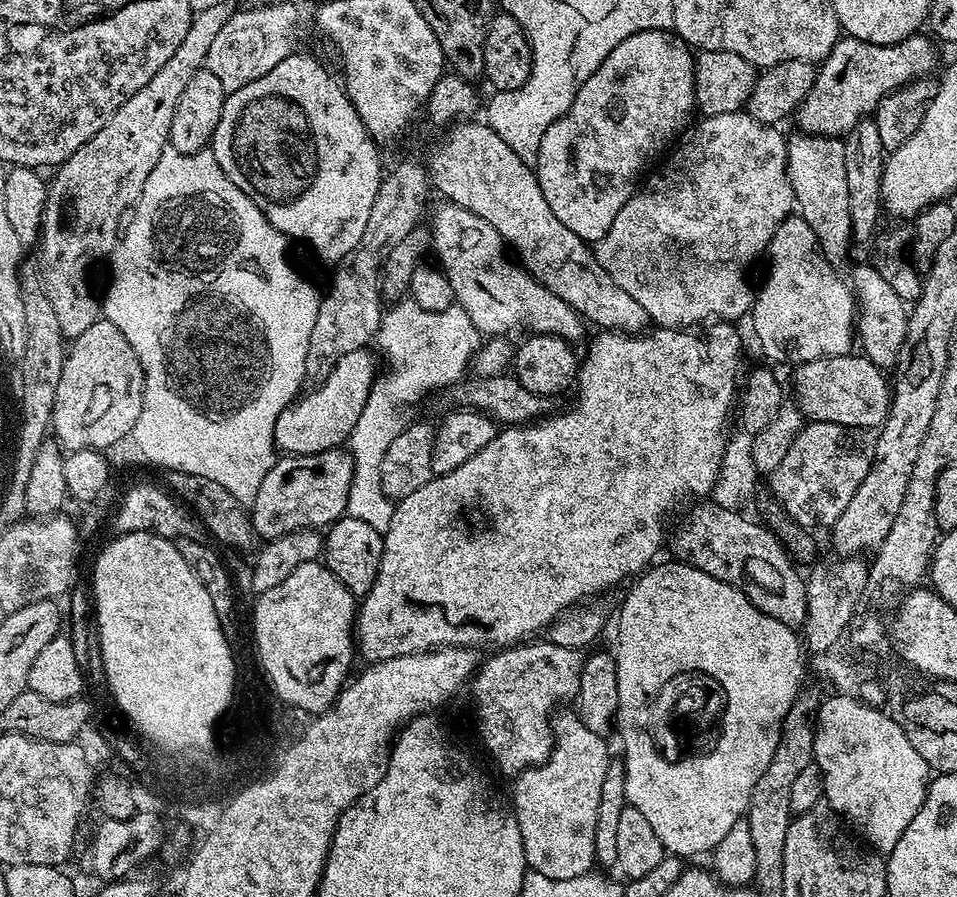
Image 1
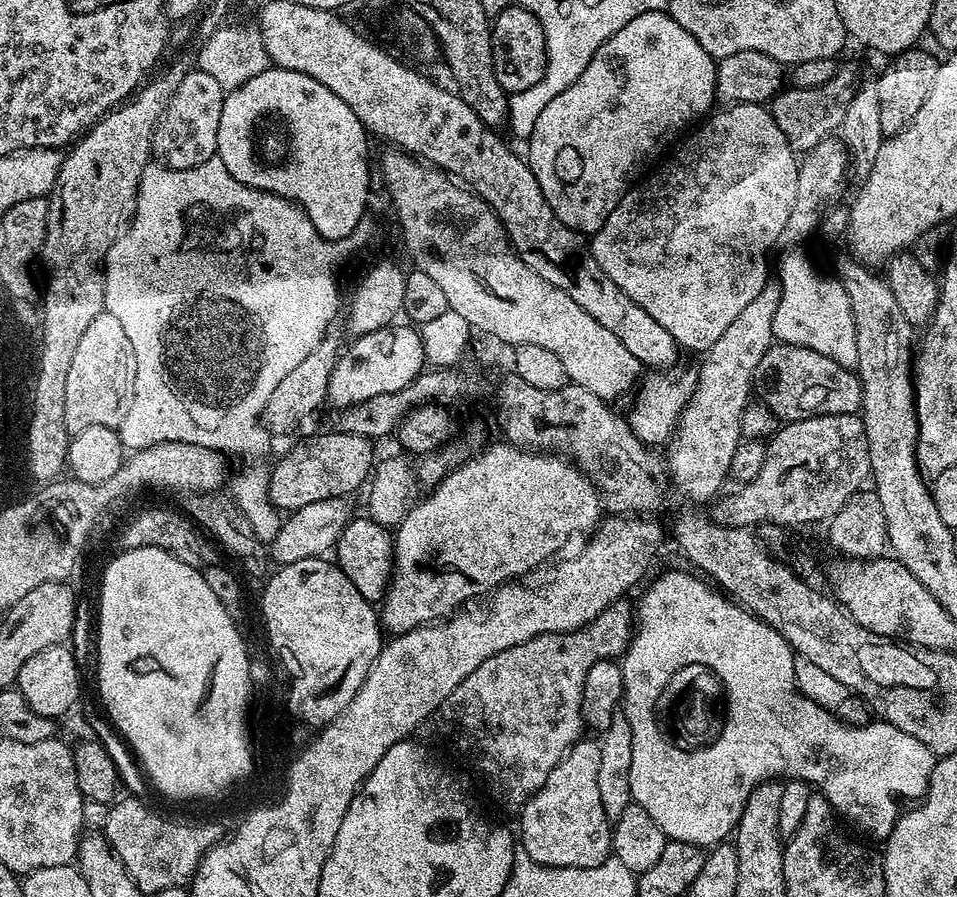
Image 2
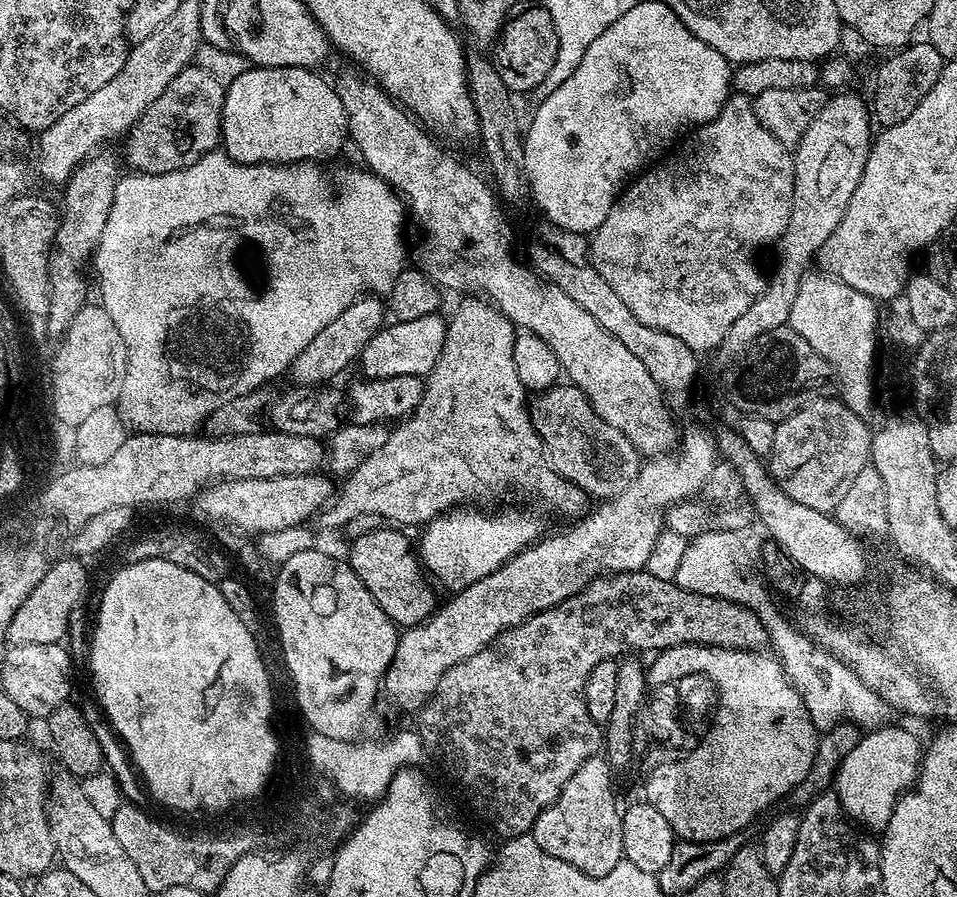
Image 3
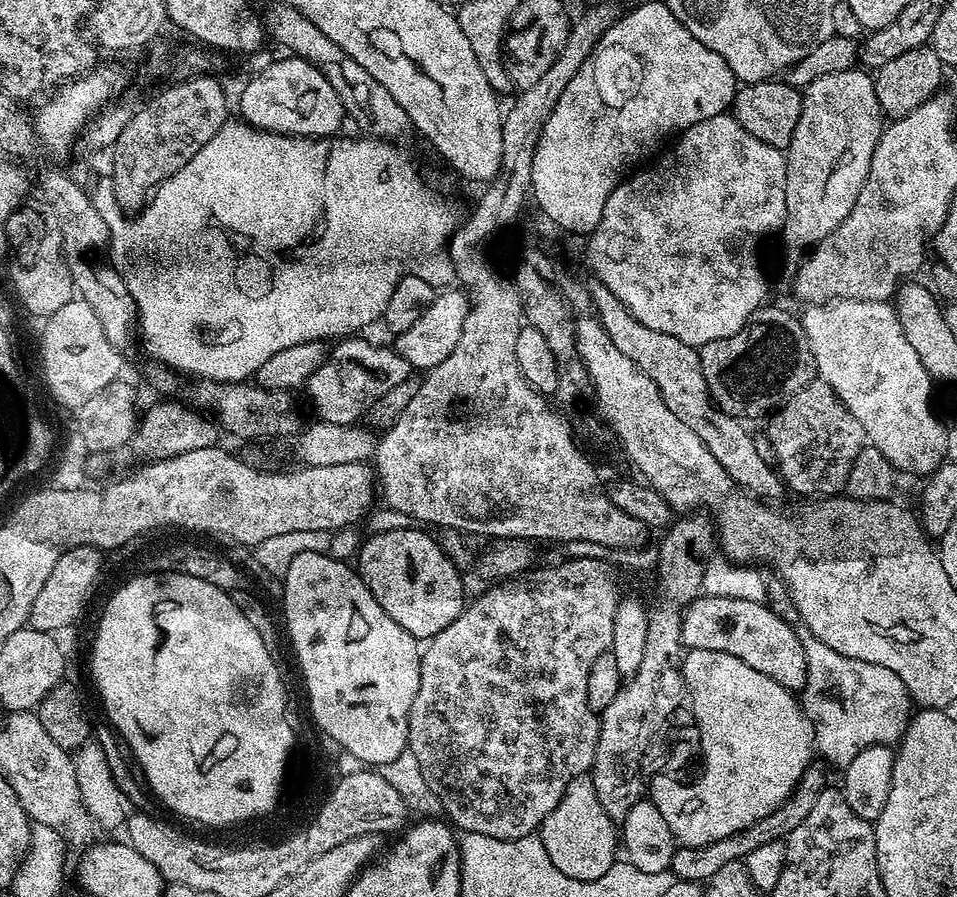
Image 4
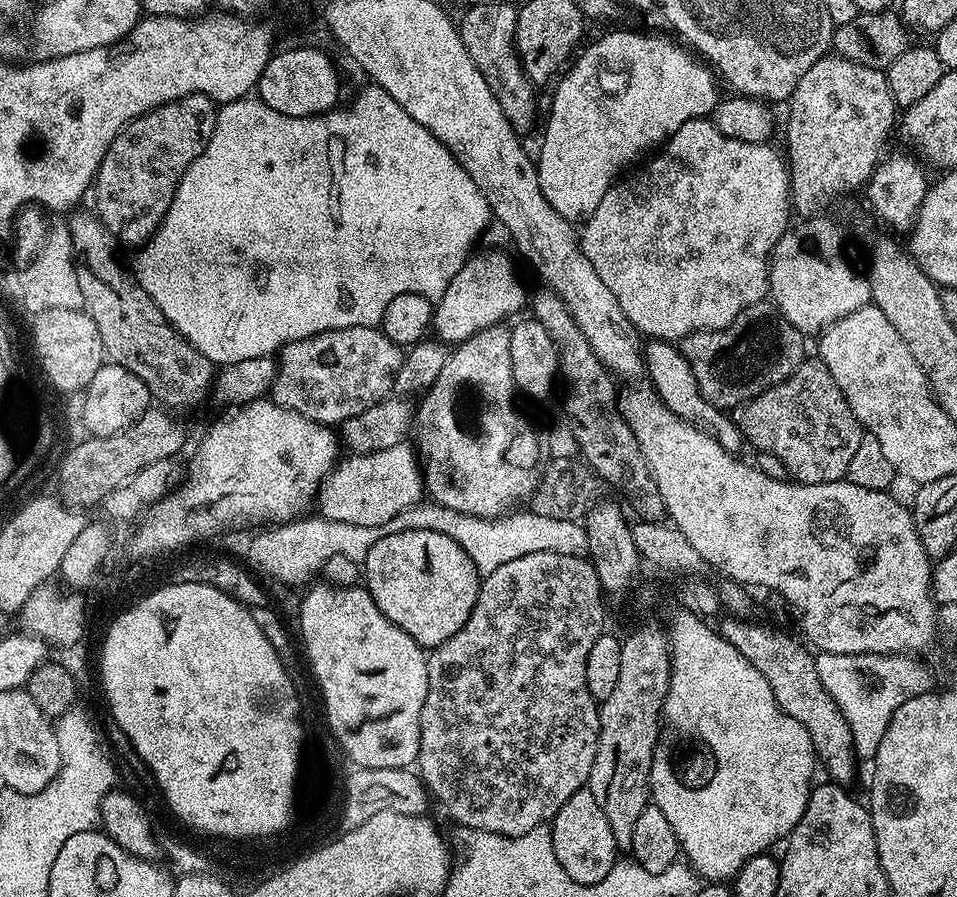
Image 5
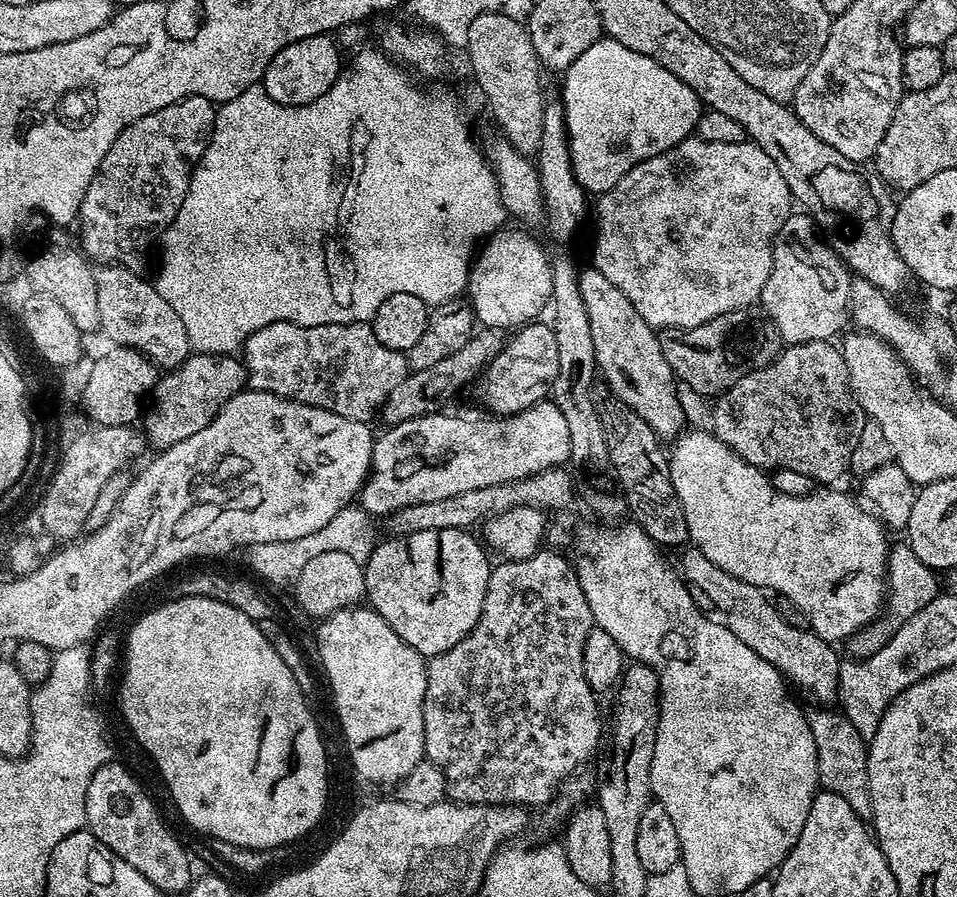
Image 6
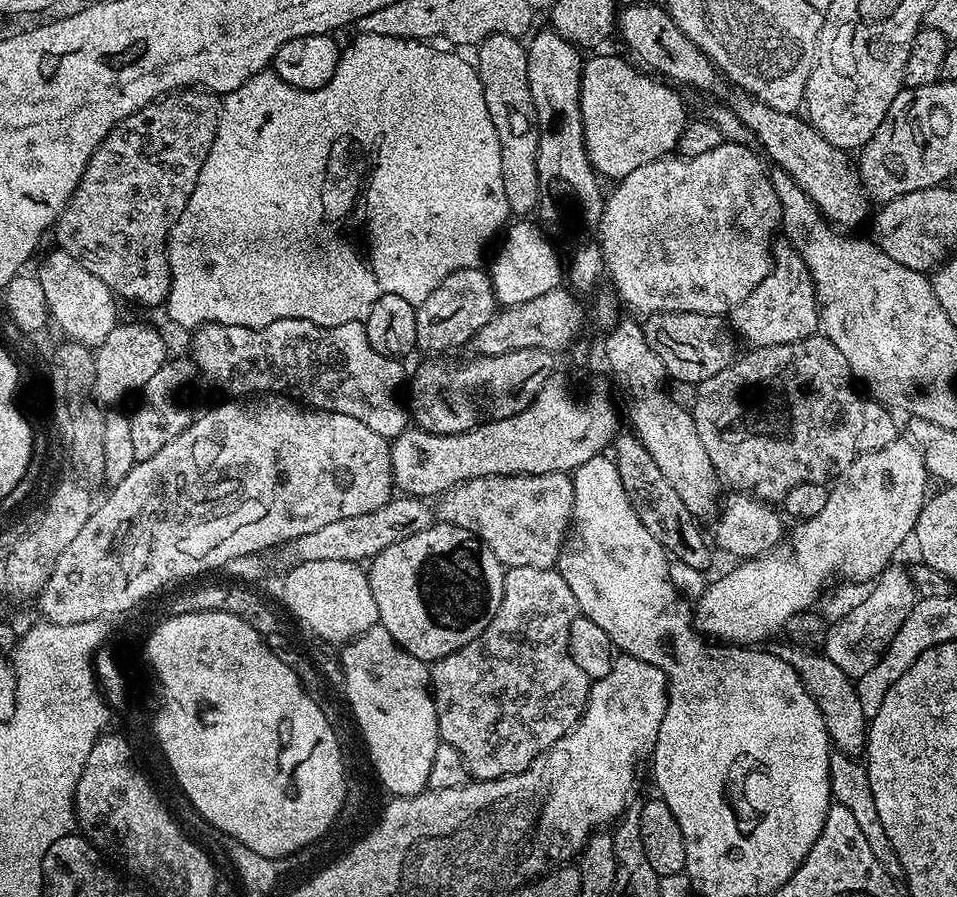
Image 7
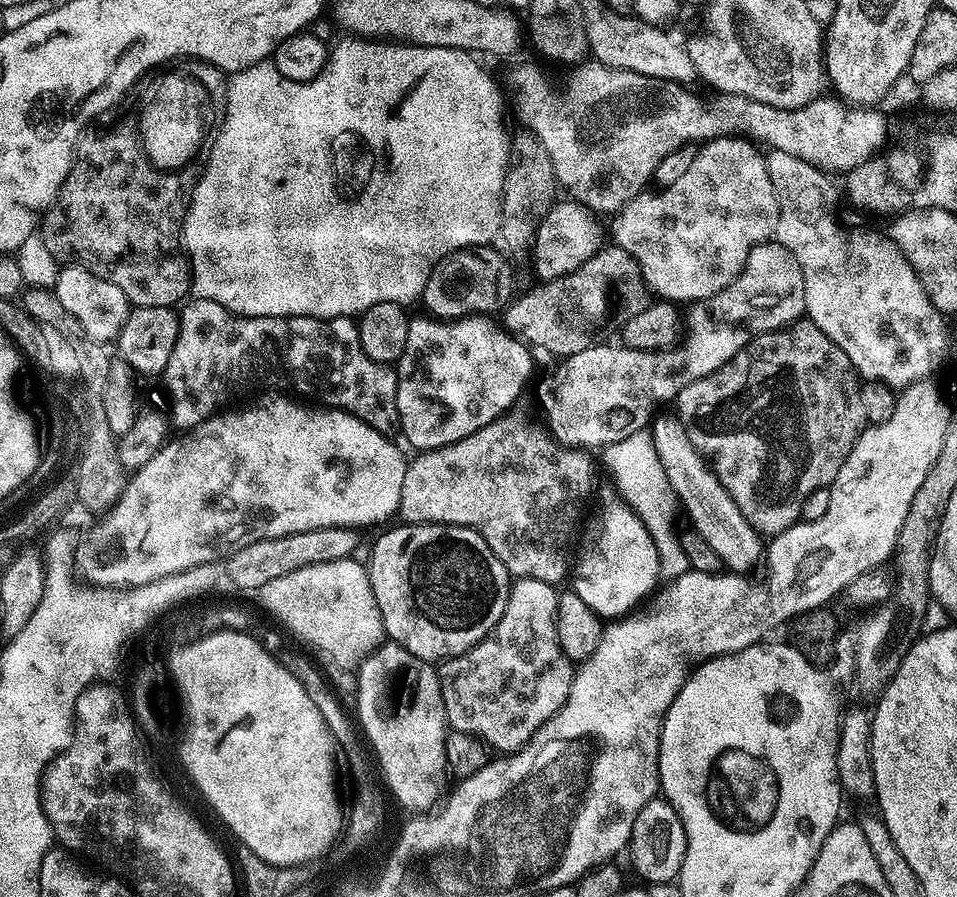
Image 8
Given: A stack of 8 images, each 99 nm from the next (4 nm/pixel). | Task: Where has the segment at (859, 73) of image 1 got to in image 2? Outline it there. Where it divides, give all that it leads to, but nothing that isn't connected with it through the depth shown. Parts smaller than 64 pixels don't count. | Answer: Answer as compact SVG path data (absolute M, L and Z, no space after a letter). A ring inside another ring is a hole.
M837 67L832 73L830 82L817 88L785 87L776 93L770 101L770 111L774 122L778 122L782 134L786 134L786 142L797 153L808 152L818 142L831 137L841 127L846 118L846 108L854 98L858 85L858 77L852 68Z

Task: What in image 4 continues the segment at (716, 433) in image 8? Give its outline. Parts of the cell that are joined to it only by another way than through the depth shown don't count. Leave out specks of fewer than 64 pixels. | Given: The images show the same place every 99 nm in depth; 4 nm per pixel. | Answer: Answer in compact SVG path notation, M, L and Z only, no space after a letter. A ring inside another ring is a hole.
M815 379L798 390L784 405L771 413L766 435L776 451L775 467L781 480L800 498L827 498L843 493L848 487L850 466L866 447L862 422L830 390L828 383Z

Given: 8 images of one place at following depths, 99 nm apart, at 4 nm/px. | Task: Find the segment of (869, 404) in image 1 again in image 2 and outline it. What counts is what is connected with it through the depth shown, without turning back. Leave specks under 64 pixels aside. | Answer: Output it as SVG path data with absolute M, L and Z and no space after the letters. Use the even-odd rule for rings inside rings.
M776 342L766 350L766 354L762 354L762 362L758 362L756 371L754 392L759 403L774 410L782 422L801 420L807 416L843 412L856 414L861 411L862 385L853 369L844 368L834 362L834 358L826 358L826 354L818 354L818 350L793 344Z

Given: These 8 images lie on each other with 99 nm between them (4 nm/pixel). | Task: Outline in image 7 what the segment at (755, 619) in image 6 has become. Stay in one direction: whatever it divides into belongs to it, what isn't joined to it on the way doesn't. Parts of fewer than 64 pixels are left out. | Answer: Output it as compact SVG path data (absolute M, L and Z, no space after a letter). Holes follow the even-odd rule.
M808 646L789 647L779 649L778 654L794 668L798 678L802 678L802 686L806 686L810 698L818 706L831 747L845 756L859 757L868 743L870 720L862 714L862 702L858 702L854 680L843 673L823 651Z

